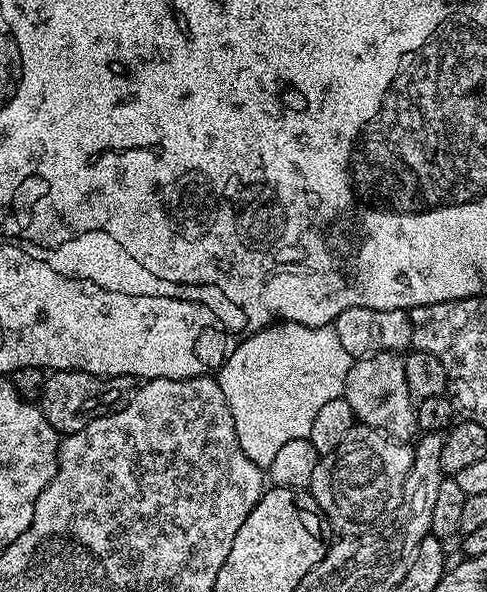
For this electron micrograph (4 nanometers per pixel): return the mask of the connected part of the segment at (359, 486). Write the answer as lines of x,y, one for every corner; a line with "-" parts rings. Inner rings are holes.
356,426
349,434
345,434
345,442
341,442
337,450
319,457
317,470
313,470
313,482
309,491
317,506
327,515
327,521
331,523
332,529
339,531
340,528
343,531
340,533
355,538
366,533
363,532
366,528
381,523
383,512
400,511
407,490
407,476
414,461
415,453
410,443
392,440
375,428

